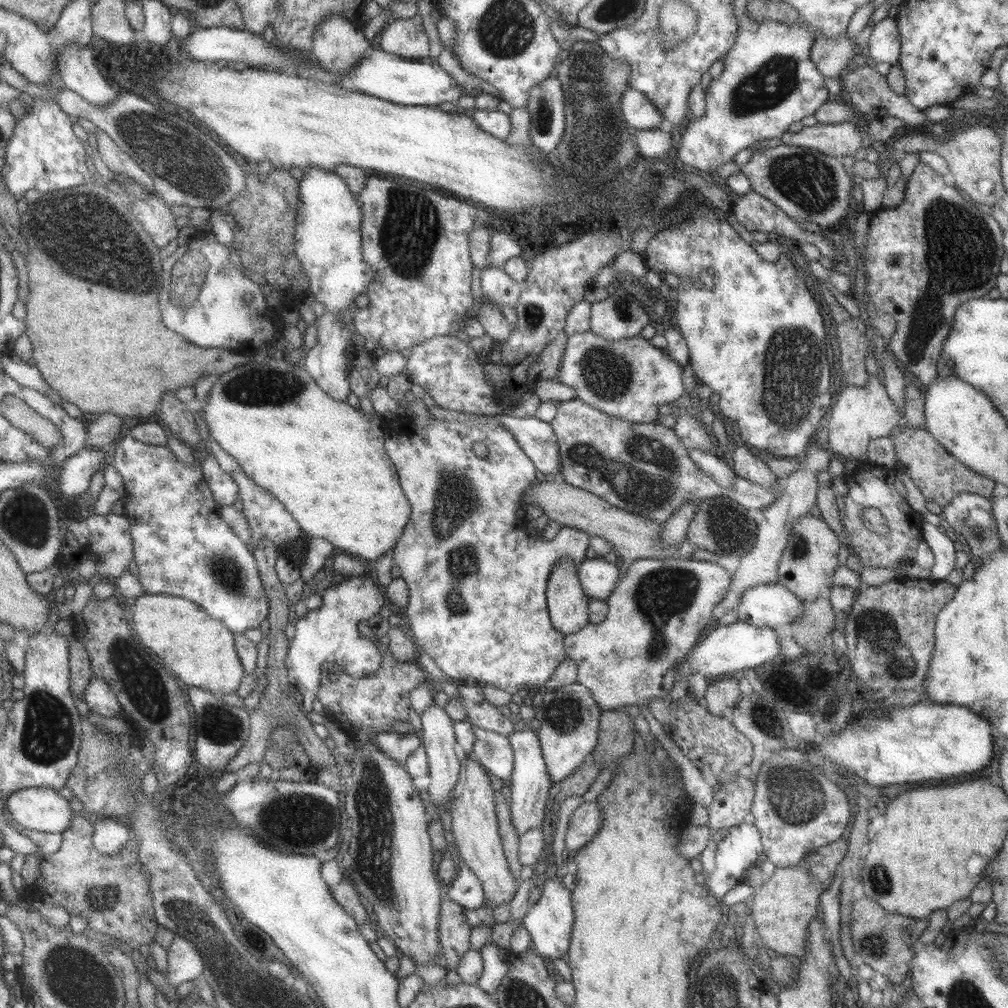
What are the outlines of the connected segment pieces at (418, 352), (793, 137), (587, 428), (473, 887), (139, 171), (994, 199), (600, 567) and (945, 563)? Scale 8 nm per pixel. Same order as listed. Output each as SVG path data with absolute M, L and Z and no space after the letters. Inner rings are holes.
M435 336L411 347L405 374L409 382L421 386L441 408L485 416L503 412L500 395L484 378L480 356L456 336Z
M851 122L803 126L798 132L785 131L778 139L781 140L783 144L815 149L838 159L844 156L853 156L855 152L861 148L861 140L863 140L863 138L861 138L861 132Z
M575 398L558 403L550 425L559 444L562 482L592 492L611 507L657 524L664 523L685 503L697 504L723 495L742 508L762 511L779 496L781 480L770 488L763 488L737 477L724 491L687 457L688 450L673 430L654 421L632 423L609 416Z
M457 848L449 852L458 863L458 870L453 880L447 882L446 898L460 904L463 908L482 914L481 908L485 908L482 882L471 872L457 852Z
M96 127L94 133L95 138L97 138L96 151L101 161L105 164L106 169L114 174L125 174L127 177L131 177L149 193L156 190L152 176L137 160L123 151L106 132Z
M975 126L975 128L967 128L963 134L957 134L953 140L943 140L933 136L917 134L915 136L897 137L893 142L889 140L888 149L892 152L902 150L905 153L917 151L936 152L947 163L949 172L951 172L954 184L964 197L969 198L974 204L996 205L1002 198L1002 194L1006 192L1001 184L1000 175L1000 150L1001 140L997 138L997 134L991 128L985 126ZM981 178L987 178L993 182L993 190L989 194L981 194L977 188L977 182Z
M585 557L577 566L577 578L589 599L606 600L617 585L619 570L607 557Z
M925 520L920 523L920 533L934 556L933 566L929 570L930 579L945 581L955 568L956 541L950 532Z

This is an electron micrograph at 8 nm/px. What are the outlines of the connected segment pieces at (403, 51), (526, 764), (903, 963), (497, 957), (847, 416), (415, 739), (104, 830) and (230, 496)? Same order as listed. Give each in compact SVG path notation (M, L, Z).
M419 15L379 27L380 49L401 58L423 59L430 57L429 40Z
M531 730L513 731L506 737L513 749L514 756L510 774L511 784L507 787L509 788L507 789L507 800L509 801L511 824L514 826L516 835L519 836L530 828L541 828L541 822L545 818L550 803L548 790L553 784L548 778L536 732Z
M865 896L861 899L855 899L851 912L851 941L853 949L855 950L856 957L860 958L865 965L869 965L874 971L887 977L889 971L893 968L899 968L903 976L909 974L909 963L914 954L917 938L922 934L922 931L927 926L928 920L926 918L905 918L901 920L901 916L895 913L887 913L877 904L873 904L869 898Z
M490 940L479 948L482 961L481 976L477 979L476 986L485 993L494 996L501 980L509 971L506 950L497 948Z
M876 375L868 377L865 386L851 386L844 384L838 393L837 401L831 407L827 424L826 448L843 461L857 459L866 455L867 446L871 440L888 437L891 429L903 422L900 412L895 410L885 387L879 383Z
M391 731L377 733L373 741L387 758L400 766L404 766L406 758L421 744L418 732L411 734Z
M95 817L93 818L93 826L96 828L95 846L99 848L101 853L118 854L131 840L129 826L119 824L114 817Z
M207 454L201 464L203 477L206 478L210 491L214 493L215 503L219 508L232 506L238 497L238 487L231 476L223 472L211 454Z

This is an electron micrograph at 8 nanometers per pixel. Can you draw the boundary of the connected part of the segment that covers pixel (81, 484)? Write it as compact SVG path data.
M83 449L63 466L58 480L58 492L67 499L90 490L93 476L103 468L105 452L99 449Z

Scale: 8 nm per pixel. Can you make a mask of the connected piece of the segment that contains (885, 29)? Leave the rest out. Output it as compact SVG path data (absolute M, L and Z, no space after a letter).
M886 17L873 26L868 39L868 53L875 63L895 65L899 58L899 31L894 18Z

